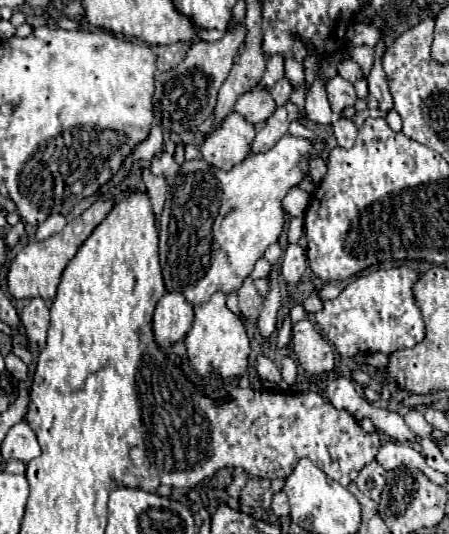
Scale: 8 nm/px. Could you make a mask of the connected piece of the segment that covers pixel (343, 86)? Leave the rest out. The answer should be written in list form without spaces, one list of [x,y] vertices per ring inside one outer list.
[[[339,75],[327,83],[327,97],[329,97],[333,113],[337,113],[337,115],[341,115],[341,111],[345,107],[353,107],[355,99],[357,99],[355,87]]]

